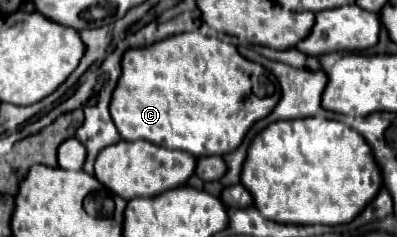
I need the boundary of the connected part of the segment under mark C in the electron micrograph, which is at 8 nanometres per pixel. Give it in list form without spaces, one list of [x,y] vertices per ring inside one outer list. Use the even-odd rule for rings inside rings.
[[[181,33],[147,47],[129,49],[121,65],[123,75],[111,99],[111,117],[119,135],[125,141],[143,139],[159,147],[187,151],[195,157],[233,153],[247,131],[259,119],[265,119],[281,99],[281,87],[273,73],[241,57],[233,45],[199,33]]]

